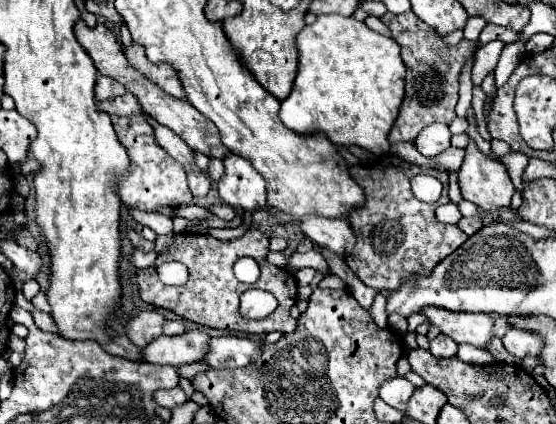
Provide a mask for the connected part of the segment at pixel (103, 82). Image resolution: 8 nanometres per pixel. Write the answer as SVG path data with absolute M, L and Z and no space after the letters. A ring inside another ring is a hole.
M101 77L101 79L97 79L97 83L95 83L95 99L97 99L97 101L111 99L111 97L119 97L119 95L123 95L123 93L125 93L123 85L119 85L119 83L113 81L113 79Z

